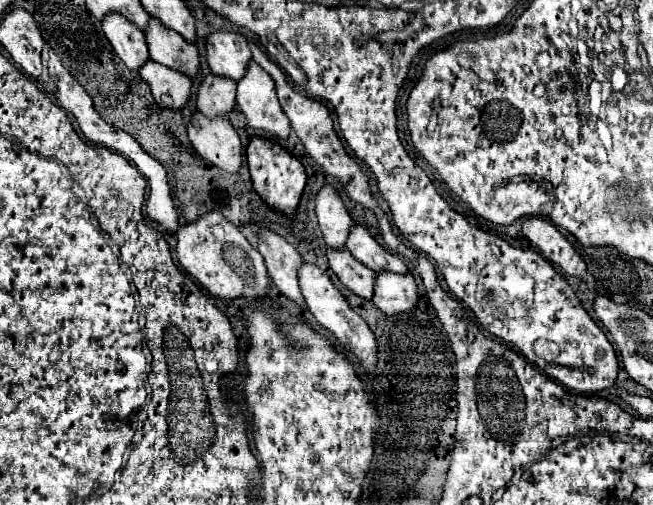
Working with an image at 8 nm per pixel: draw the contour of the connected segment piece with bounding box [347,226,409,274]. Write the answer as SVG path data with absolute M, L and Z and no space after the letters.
M355 226L355 230L351 230L351 238L347 240L347 250L353 254L355 260L359 260L361 264L365 264L367 268L375 270L375 272L397 272L397 274L407 274L407 266L405 262L387 252L363 226Z

